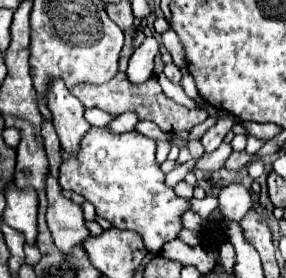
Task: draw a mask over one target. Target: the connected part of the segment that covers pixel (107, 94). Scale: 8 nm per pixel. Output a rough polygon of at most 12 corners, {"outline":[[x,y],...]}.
{"outline":[[156,76],[70,90],[86,108],[134,112],[164,132],[192,130],[208,112],[170,100]]}

